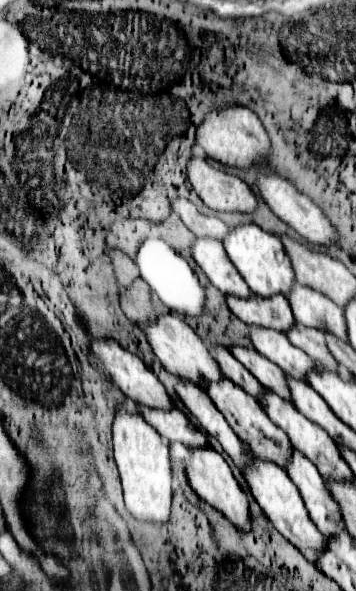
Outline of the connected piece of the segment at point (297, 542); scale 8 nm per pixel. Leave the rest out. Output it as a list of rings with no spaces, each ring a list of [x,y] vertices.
[[[250,453],[250,457],[252,457],[252,463],[250,463],[250,467],[246,469],[246,473],[244,473],[244,477],[246,477],[246,481],[248,481],[248,485],[250,485],[250,491],[252,491],[252,495],[256,497],[256,501],[260,503],[260,507],[262,507],[262,511],[266,513],[266,517],[272,521],[272,525],[294,545],[294,547],[298,547],[300,549],[300,553],[310,561],[310,563],[316,563],[318,561],[318,557],[320,557],[320,553],[326,549],[326,537],[318,531],[318,527],[312,523],[312,519],[310,519],[310,515],[308,515],[308,511],[306,511],[306,507],[304,507],[304,501],[302,501],[302,497],[300,497],[300,491],[298,491],[298,487],[292,483],[292,479],[288,477],[288,473],[284,471],[284,469],[280,469],[278,465],[274,465],[274,463],[264,463],[264,461],[258,461],[258,457],[254,457],[252,453]]]

